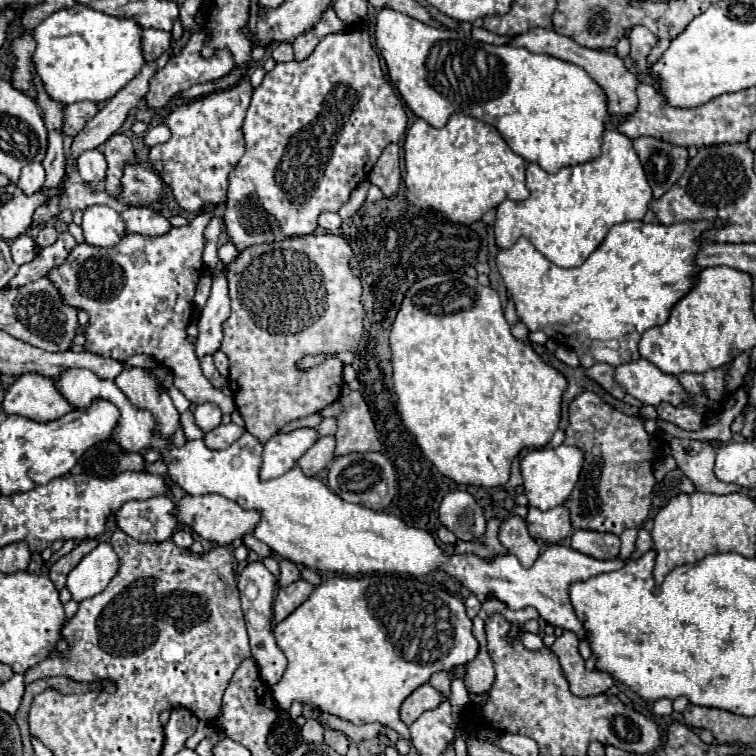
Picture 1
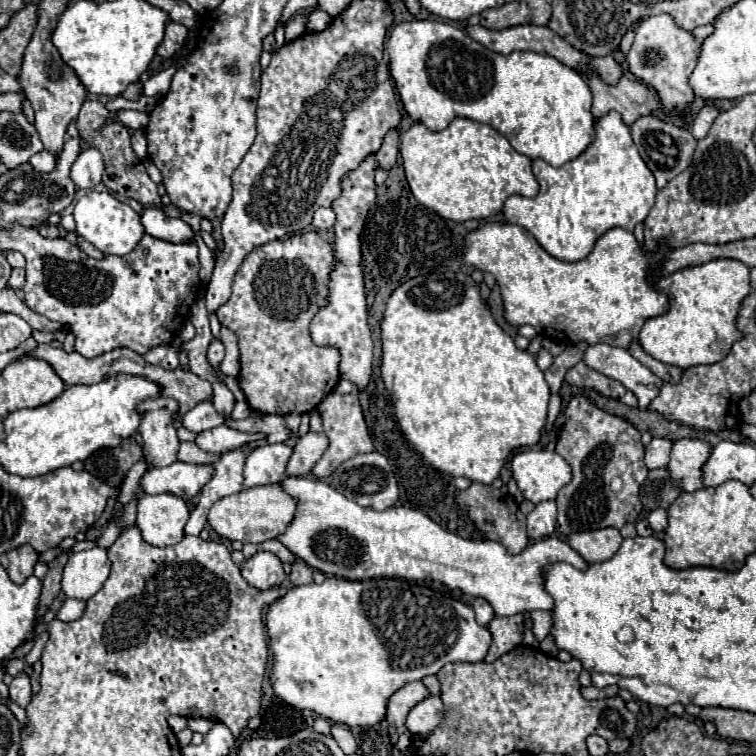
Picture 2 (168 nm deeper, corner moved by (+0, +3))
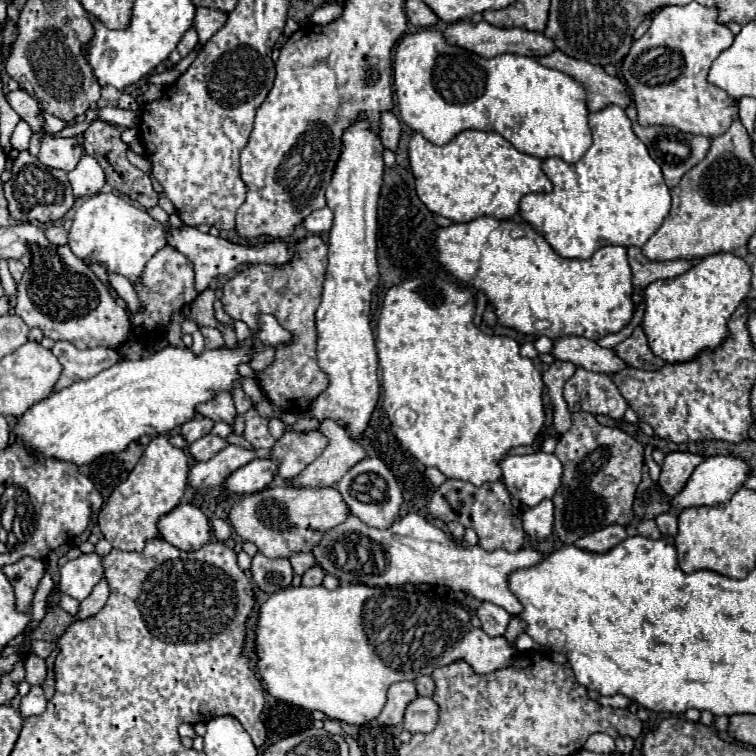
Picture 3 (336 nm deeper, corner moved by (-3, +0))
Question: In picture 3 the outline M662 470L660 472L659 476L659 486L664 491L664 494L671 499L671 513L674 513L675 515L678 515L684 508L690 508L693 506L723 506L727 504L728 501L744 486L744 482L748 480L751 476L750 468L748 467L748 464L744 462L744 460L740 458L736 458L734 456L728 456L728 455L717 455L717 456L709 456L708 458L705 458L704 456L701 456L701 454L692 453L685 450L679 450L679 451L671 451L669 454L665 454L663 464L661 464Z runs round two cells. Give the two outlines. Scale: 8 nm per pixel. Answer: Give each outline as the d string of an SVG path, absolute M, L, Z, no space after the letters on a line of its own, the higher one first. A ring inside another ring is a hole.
M685 450L671 451L665 454L659 476L659 486L669 498L675 498L682 492L694 470L705 459L701 454Z
M728 455L709 456L694 470L682 492L671 499L671 513L678 515L684 508L693 506L723 506L744 486L751 476L744 460Z

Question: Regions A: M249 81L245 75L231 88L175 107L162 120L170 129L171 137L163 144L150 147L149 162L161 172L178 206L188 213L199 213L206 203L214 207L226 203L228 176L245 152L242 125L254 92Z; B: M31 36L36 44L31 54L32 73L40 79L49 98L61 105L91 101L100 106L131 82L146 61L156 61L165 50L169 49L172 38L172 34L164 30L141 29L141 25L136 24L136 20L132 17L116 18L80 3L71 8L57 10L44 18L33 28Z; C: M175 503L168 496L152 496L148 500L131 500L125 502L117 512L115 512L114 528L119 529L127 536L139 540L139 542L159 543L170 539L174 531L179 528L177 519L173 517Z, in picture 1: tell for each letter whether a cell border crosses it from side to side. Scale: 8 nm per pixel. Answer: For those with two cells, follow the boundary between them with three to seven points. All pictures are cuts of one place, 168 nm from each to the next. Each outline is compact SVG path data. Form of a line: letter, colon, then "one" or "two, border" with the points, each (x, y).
A: one
B: two, border (142, 29), (140, 31), (139, 45), (141, 55), (145, 61)
C: one

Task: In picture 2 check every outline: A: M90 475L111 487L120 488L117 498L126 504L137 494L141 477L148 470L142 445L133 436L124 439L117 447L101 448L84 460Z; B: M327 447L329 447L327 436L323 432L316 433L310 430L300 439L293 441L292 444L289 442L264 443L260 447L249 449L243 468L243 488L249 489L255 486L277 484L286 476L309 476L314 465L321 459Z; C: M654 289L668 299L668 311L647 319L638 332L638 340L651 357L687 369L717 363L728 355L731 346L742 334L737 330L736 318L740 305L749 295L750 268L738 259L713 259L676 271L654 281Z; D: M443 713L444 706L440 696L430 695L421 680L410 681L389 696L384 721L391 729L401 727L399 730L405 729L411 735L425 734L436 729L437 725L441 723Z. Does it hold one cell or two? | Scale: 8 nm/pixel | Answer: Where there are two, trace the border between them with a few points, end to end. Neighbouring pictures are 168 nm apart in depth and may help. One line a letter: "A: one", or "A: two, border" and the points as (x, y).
A: two, border (143, 459), (139, 459), (128, 470), (119, 485), (120, 487)
B: two, border (292, 444), (292, 453), (285, 465), (286, 475)
C: one
D: two, border (429, 695), (420, 700), (406, 714), (405, 728)

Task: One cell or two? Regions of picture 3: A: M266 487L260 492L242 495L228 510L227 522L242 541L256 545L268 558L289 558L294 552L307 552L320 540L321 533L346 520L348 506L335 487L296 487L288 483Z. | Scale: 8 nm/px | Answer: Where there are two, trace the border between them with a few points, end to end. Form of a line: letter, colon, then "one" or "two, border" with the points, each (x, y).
A: one

